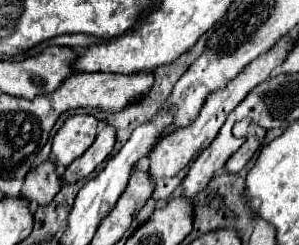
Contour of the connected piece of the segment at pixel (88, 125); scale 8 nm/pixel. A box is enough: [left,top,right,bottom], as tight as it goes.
[53,114,99,168]

